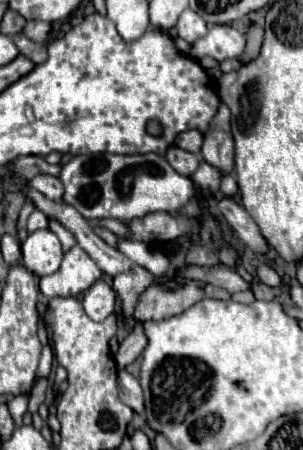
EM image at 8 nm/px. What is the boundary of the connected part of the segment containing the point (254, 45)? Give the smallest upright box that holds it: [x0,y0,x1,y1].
[242,25,264,63]

